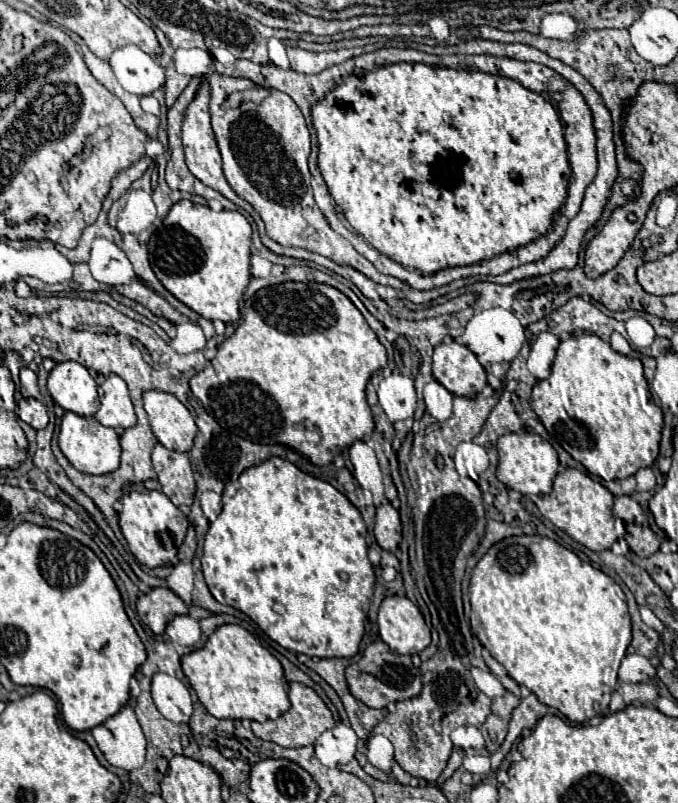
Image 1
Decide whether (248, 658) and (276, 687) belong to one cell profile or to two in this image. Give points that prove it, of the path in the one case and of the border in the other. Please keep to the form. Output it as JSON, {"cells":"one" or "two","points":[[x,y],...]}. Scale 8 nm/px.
{"cells":"one","points":[[262,675]]}

